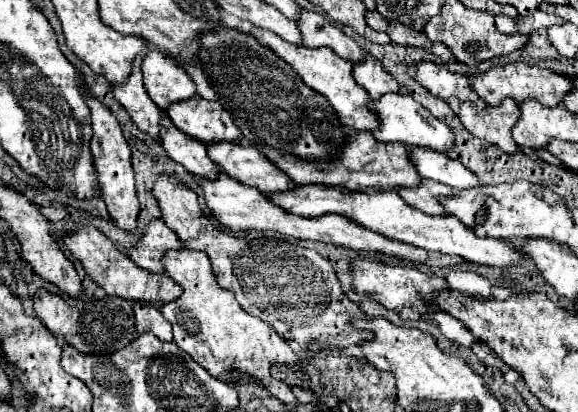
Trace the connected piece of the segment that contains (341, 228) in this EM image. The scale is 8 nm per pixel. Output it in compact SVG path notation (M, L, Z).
M220 173L220 177L214 181L198 179L198 185L204 191L204 199L206 199L206 207L208 207L210 215L232 231L248 231L248 229L272 231L272 233L280 233L286 237L294 237L294 239L334 243L334 245L342 245L342 247L348 247L354 251L378 251L384 255L396 255L398 259L406 259L406 261L414 261L414 263L426 263L430 267L450 267L450 265L464 261L460 257L450 257L450 255L442 255L442 253L428 253L428 251L420 251L418 247L410 247L406 243L396 243L392 239L386 239L384 235L378 235L370 229L364 229L364 227L358 227L356 223L350 223L350 219L342 219L340 215L322 215L318 219L306 219L306 217L282 211L280 207L270 203L266 199L266 195L262 195L256 187L246 187L246 185L230 179L226 173Z

